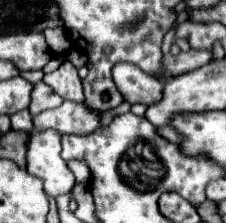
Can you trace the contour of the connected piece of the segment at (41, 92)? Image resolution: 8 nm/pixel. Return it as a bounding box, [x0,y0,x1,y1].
[30,81,64,115]

